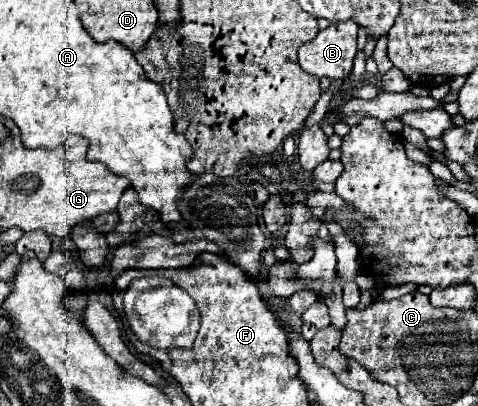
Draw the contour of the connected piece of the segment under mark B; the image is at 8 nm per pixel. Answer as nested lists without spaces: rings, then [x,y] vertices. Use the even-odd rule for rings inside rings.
[[[353,20],[331,24],[311,42],[301,44],[299,64],[315,76],[345,78],[357,54],[357,24]]]

